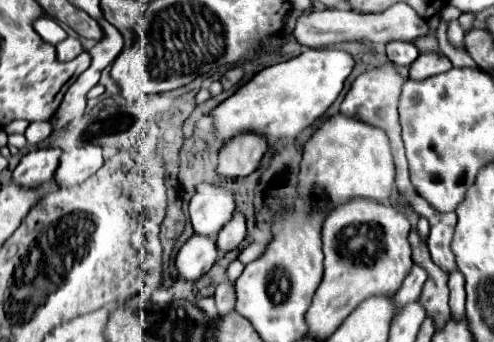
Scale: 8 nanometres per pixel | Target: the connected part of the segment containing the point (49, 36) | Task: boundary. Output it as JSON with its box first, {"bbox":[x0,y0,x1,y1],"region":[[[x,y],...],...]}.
{"bbox":[34,16,68,46],"region":[[[40,16],[40,18],[34,20],[34,30],[38,32],[38,36],[40,36],[44,42],[54,44],[54,46],[56,46],[58,42],[62,42],[62,40],[68,38],[66,30],[64,30],[56,20],[44,18],[44,16]]]}

